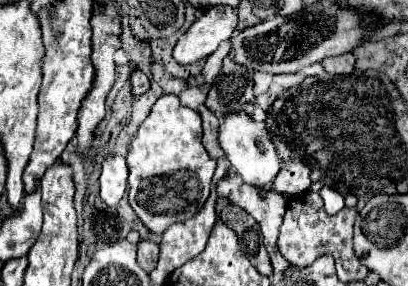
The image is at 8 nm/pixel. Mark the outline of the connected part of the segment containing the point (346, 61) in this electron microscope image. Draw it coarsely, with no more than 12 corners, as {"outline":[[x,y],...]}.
{"outline":[[354,54],[322,60],[328,74],[350,74],[354,70]]}

